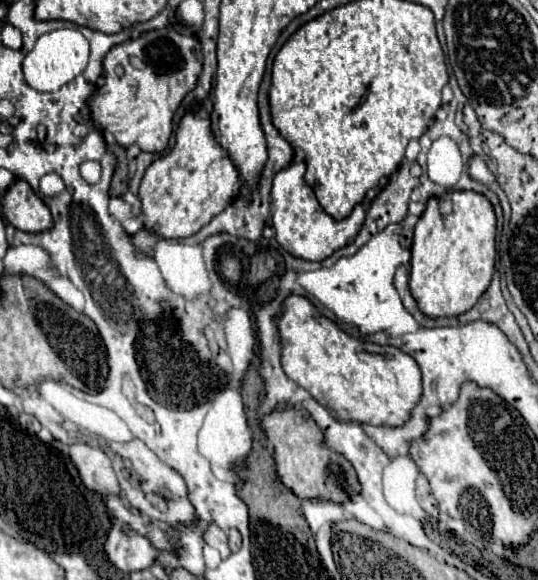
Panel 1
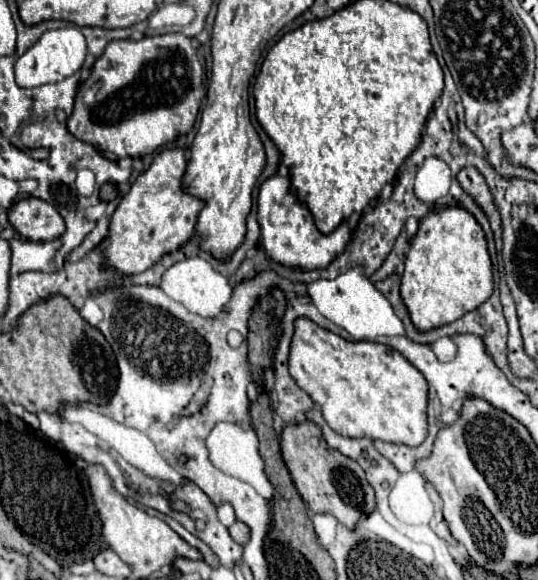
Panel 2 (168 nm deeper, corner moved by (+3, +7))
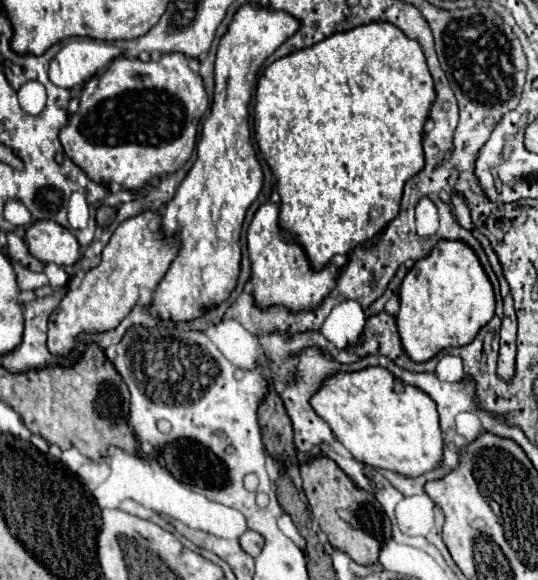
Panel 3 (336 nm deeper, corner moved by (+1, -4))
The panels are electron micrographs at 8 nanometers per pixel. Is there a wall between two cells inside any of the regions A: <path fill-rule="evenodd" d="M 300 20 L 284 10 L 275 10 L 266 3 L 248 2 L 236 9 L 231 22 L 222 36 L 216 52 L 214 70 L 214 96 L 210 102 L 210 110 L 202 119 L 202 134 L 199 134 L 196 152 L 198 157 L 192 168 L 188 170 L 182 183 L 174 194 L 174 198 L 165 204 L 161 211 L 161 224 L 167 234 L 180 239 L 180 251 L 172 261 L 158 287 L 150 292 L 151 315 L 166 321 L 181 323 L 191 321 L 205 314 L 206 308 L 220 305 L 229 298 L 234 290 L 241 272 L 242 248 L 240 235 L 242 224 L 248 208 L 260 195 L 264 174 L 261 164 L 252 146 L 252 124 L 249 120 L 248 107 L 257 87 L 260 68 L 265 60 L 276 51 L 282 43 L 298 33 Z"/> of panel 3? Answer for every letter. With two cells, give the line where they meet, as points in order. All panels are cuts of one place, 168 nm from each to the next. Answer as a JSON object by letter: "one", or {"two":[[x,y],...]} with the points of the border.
{"A":"one"}

